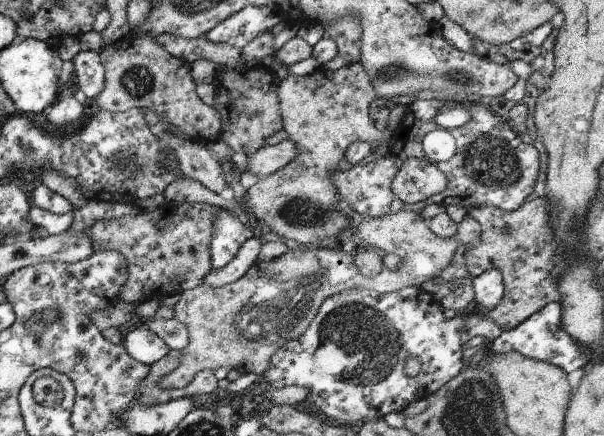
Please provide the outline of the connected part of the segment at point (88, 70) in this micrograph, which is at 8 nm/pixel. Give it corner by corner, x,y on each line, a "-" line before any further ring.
93,50
80,51
69,64
74,68
78,79
78,89
85,93
88,102
93,100
104,90
105,87
105,67
102,63
100,52

